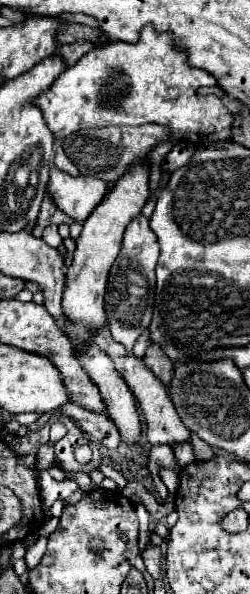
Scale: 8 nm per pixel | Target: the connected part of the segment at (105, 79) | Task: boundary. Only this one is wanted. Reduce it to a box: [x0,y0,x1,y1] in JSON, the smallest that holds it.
[34,29,234,145]

